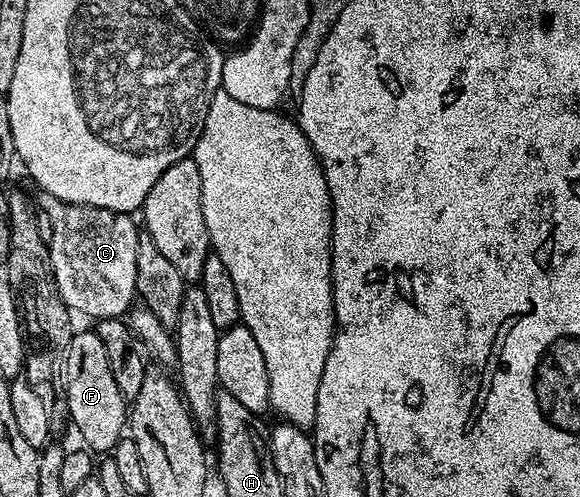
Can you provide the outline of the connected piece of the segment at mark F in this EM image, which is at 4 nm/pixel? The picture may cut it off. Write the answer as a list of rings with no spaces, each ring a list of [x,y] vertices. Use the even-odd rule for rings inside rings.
[[[87,328],[80,334],[79,331],[72,333],[65,353],[67,353],[65,383],[68,396],[67,414],[83,437],[82,445],[92,452],[114,451],[115,445],[124,437],[125,427],[129,422],[129,402],[121,396],[117,383],[113,381],[113,368],[109,364],[109,356],[105,353],[105,344],[101,344],[101,336],[97,336],[94,329]]]

